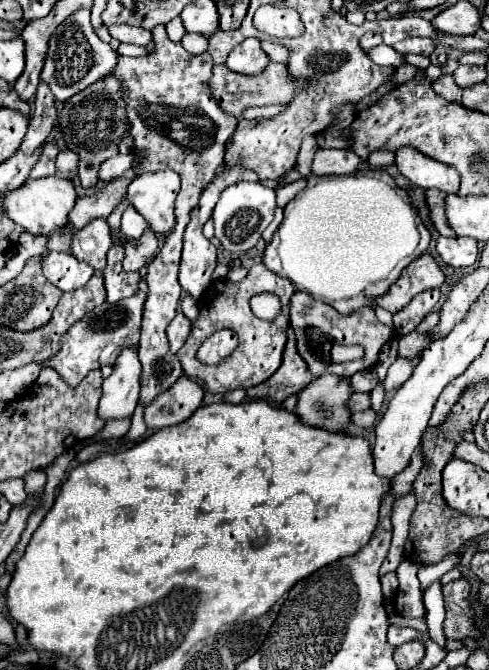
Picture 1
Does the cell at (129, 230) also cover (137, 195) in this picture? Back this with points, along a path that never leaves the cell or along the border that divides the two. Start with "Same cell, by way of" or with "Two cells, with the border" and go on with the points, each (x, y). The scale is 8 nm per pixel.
Two cells, with the border (130, 205), (132, 205), (132, 207), (135, 210), (137, 210), (137, 212), (141, 214), (141, 216), (149, 223), (150, 229)

